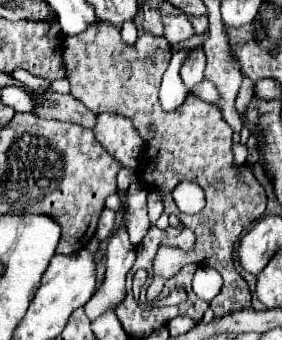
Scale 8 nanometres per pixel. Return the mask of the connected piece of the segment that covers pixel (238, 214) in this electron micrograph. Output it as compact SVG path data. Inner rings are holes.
M94 23L86 31L72 35L72 37L66 37L64 45L62 45L62 63L66 67L66 77L70 81L72 97L80 99L88 109L94 109L94 113L118 113L118 115L130 117L134 121L134 127L138 129L138 133L142 135L142 139L146 143L144 155L142 155L140 167L138 167L140 181L144 181L146 187L162 189L164 191L164 211L168 215L174 213L180 219L180 223L190 227L196 235L196 243L190 251L182 251L176 247L162 247L160 249L160 253L154 259L154 279L148 287L148 299L154 301L160 295L164 281L174 277L184 265L188 265L188 263L208 265L208 267L214 267L224 279L222 291L210 303L210 307L214 309L214 315L222 317L226 313L232 313L234 309L250 307L250 301L252 301L250 289L248 289L248 283L234 269L232 251L234 251L234 243L240 239L242 231L246 231L256 219L262 217L262 213L266 209L266 193L264 193L262 185L254 179L250 167L246 167L246 165L234 167L234 163L232 163L232 135L234 133L228 127L228 123L222 119L220 109L216 109L216 105L206 103L196 95L188 95L186 103L182 103L174 111L164 111L160 107L158 89L160 89L162 75L168 69L170 57L172 57L170 45L164 37L152 37L150 33L140 31L136 43L126 45L120 39L120 27L106 25L106 23ZM182 181L194 181L206 193L206 207L198 215L186 215L174 205L172 189Z

